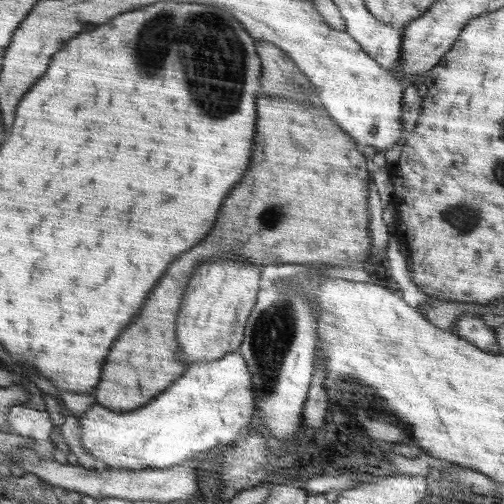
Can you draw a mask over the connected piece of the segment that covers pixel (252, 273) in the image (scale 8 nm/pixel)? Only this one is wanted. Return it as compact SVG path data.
M232 256L220 257L220 259L208 259L202 261L194 271L190 279L189 288L185 291L184 302L181 303L180 314L177 315L177 340L182 355L186 357L188 364L196 361L214 361L224 355L233 353L242 344L244 324L249 320L248 314L252 314L252 306L257 304L256 294L260 288L260 272L262 266L240 259L232 259Z

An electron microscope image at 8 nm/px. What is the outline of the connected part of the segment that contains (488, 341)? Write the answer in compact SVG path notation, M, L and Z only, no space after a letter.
M462 313L456 323L456 333L459 337L477 345L488 352L495 352L498 348L498 338L494 328L484 323L480 316Z

